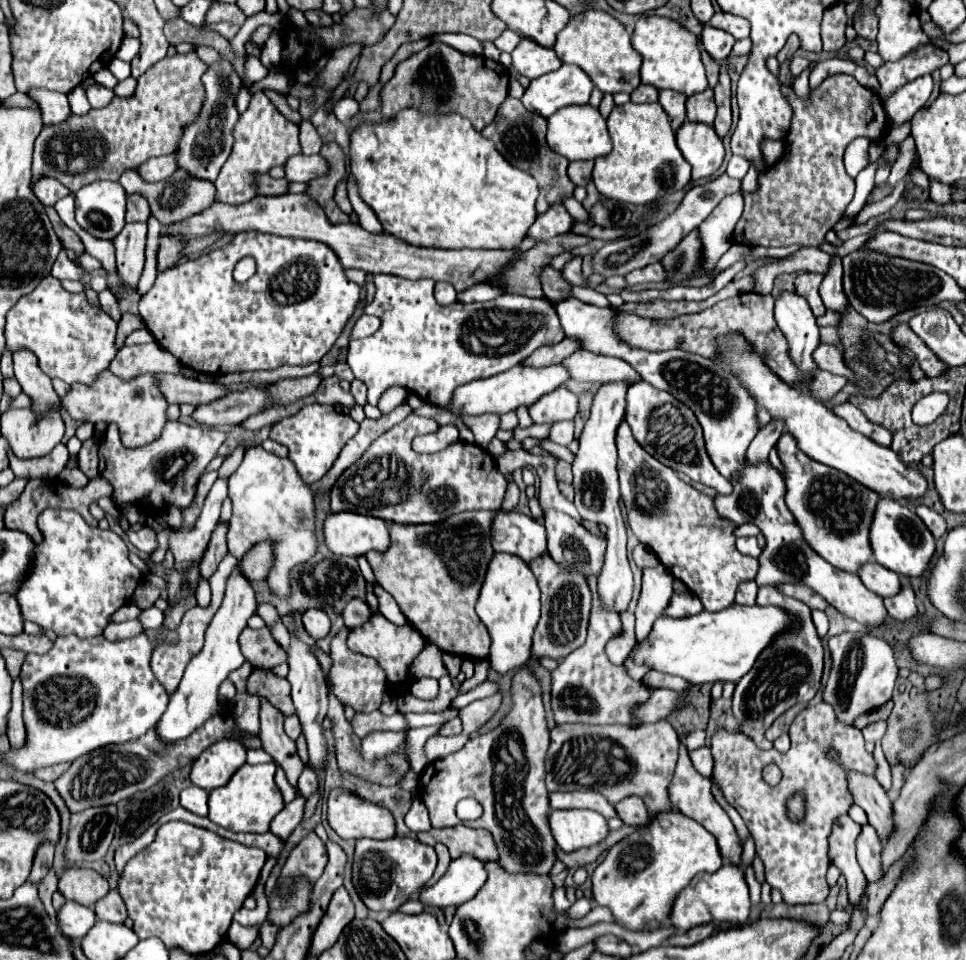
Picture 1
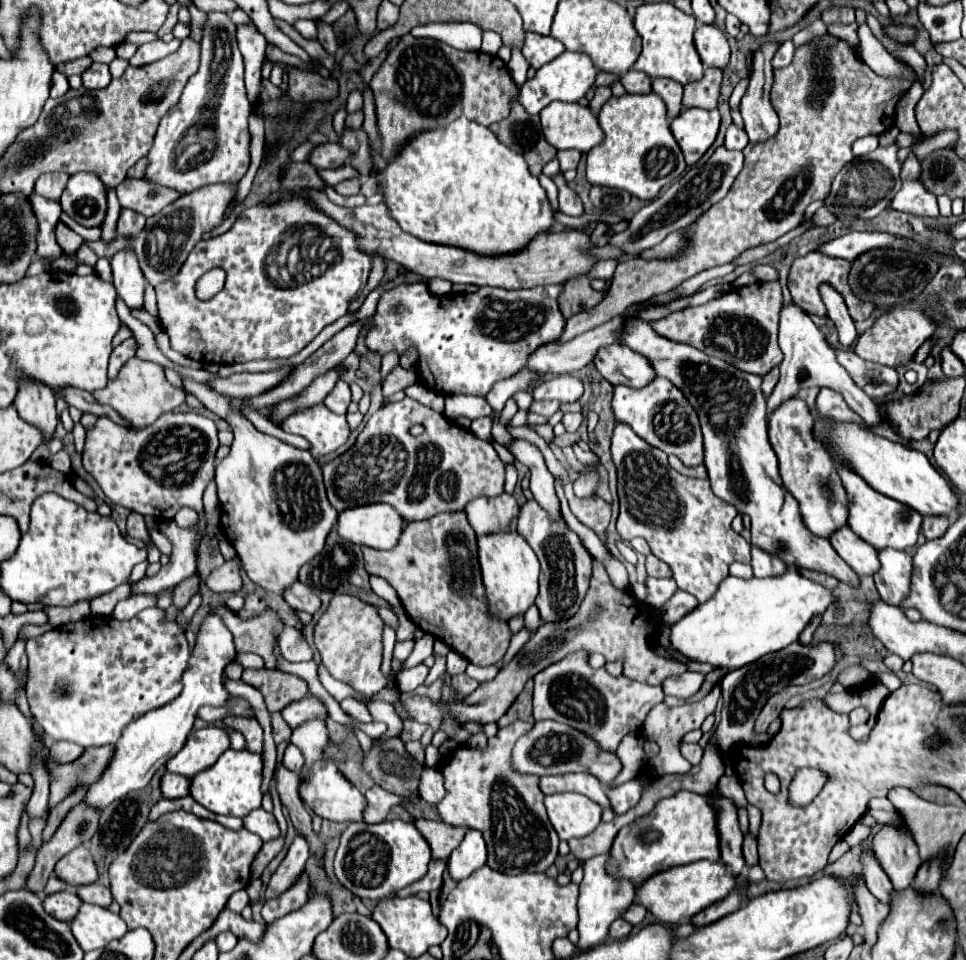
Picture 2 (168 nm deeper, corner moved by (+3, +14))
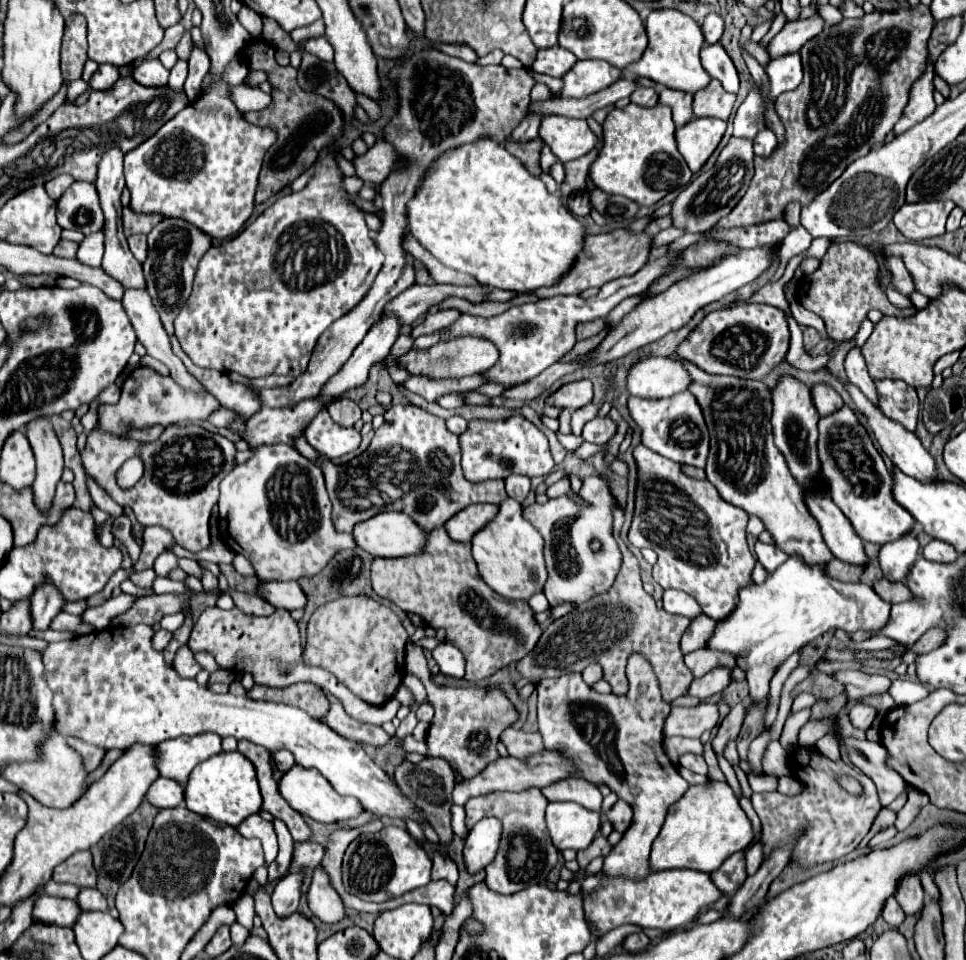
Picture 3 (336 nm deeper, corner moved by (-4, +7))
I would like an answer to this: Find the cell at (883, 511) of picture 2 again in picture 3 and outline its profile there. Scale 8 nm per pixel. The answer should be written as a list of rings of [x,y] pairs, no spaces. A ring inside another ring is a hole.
[[[844,404],[840,410],[818,420],[818,456],[820,476],[826,482],[834,504],[854,526],[856,534],[872,544],[892,542],[916,526],[916,520],[896,504],[892,496],[892,474],[888,472],[870,434],[858,422],[854,410]]]

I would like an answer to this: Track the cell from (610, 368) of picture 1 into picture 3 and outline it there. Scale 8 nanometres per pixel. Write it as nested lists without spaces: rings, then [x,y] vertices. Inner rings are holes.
[[[646,358],[634,364],[628,372],[628,390],[640,398],[668,398],[688,390],[692,378],[680,360]]]

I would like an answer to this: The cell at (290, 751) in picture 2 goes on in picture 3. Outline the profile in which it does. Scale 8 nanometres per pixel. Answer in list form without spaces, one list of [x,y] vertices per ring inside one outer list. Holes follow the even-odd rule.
[[[288,750],[270,752],[270,758],[272,758],[272,762],[276,764],[276,768],[282,770],[282,772],[286,772],[288,768],[292,768],[292,764],[294,764],[294,756],[292,756]]]

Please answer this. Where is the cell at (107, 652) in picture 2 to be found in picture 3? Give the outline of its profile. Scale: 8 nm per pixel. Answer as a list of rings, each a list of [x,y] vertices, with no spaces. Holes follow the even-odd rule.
[[[136,624],[128,628],[106,628],[100,632],[90,632],[84,636],[76,636],[74,640],[48,644],[44,650],[44,666],[46,680],[54,692],[54,710],[56,710],[56,732],[62,736],[76,736],[88,744],[100,748],[130,748],[132,744],[148,744],[154,746],[160,740],[178,738],[178,736],[194,736],[202,732],[214,732],[222,738],[234,736],[236,740],[250,740],[268,750],[290,750],[294,754],[296,764],[304,768],[314,768],[324,774],[324,778],[334,786],[338,794],[354,796],[360,800],[366,812],[376,816],[388,816],[398,820],[414,820],[428,822],[426,814],[416,806],[398,786],[396,782],[374,764],[368,754],[362,750],[362,744],[348,740],[336,734],[328,724],[308,716],[304,710],[276,704],[276,702],[256,702],[248,696],[232,696],[232,694],[214,694],[208,688],[198,686],[196,680],[186,680],[176,674],[172,666],[164,662],[162,652],[156,652],[150,644],[152,628],[146,624]]]

